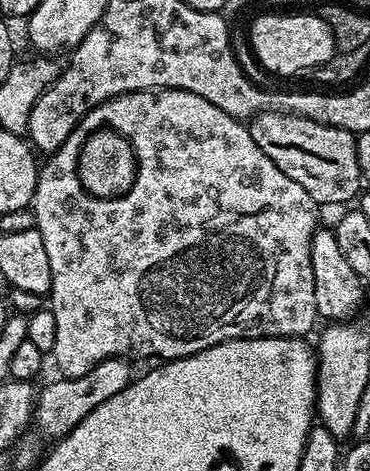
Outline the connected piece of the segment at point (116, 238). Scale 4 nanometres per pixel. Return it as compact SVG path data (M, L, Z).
M144 89L134 93L124 93L118 97L112 97L110 101L104 101L101 105L93 108L77 124L75 131L71 131L71 135L67 135L67 139L46 161L49 162L46 165L44 162L37 174L37 186L35 187L31 208L33 210L34 226L43 235L43 247L47 247L47 259L51 259L51 287L49 293L51 298L53 297L51 308L55 315L55 347L51 357L52 360L57 360L57 369L59 371L57 373L62 378L87 375L87 371L91 371L96 365L103 363L109 357L124 357L126 359L134 359L133 357L161 357L157 359L190 357L207 347L215 347L219 343L230 341L236 337L304 338L309 335L305 333L312 331L313 324L318 324L319 318L315 307L315 271L311 271L311 239L313 238L313 232L319 227L319 221L317 221L318 203L315 199L311 199L311 195L307 195L307 191L303 191L303 187L299 187L299 183L295 183L295 179L287 179L287 175L283 175L283 171L279 171L279 167L275 167L275 163L271 163L271 159L267 159L267 155L263 155L259 143L255 143L255 139L251 139L251 131L244 120L227 115L227 111L215 107L215 103L207 103L207 99L201 98L200 95L191 95L191 91L183 91L182 89Z

